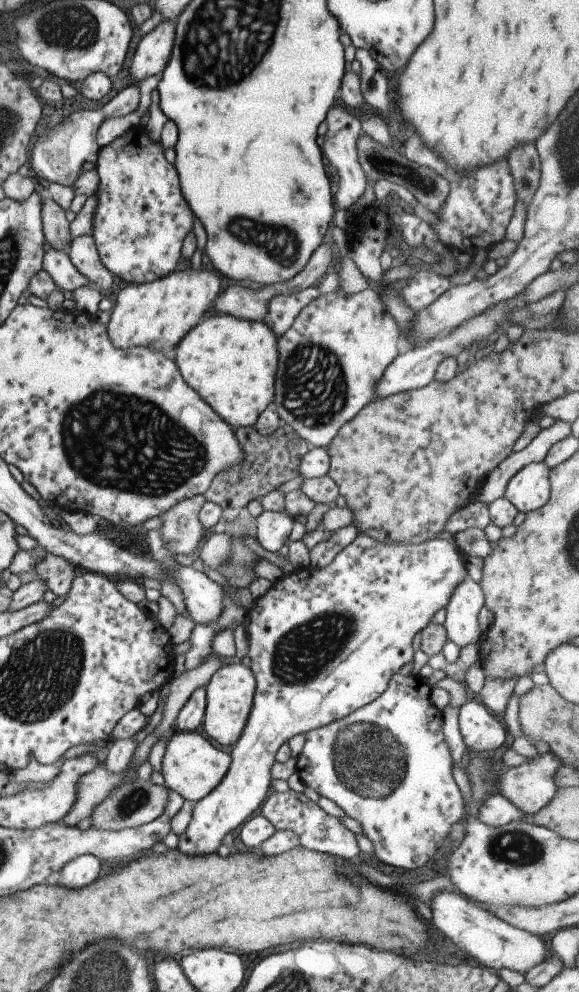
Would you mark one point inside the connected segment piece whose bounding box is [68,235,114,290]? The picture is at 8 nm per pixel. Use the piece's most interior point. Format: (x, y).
(83, 254)

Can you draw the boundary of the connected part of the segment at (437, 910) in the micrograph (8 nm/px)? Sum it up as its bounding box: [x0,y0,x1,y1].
[432,891,551,974]

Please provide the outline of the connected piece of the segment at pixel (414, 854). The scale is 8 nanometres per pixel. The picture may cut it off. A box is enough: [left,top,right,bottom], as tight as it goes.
[296,673,464,870]

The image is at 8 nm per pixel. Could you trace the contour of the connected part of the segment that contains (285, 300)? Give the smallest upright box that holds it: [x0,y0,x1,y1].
[264,286,321,339]

